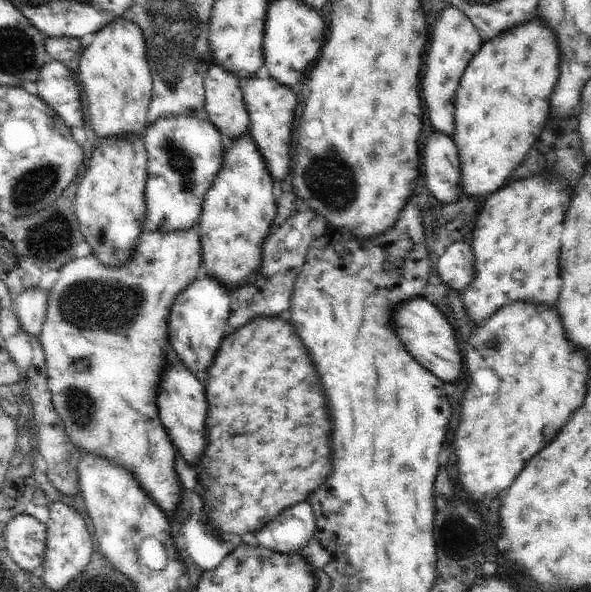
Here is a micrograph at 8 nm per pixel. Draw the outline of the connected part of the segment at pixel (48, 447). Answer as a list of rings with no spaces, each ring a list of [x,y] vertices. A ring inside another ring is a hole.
[[[30,336],[30,345],[32,346],[34,358],[30,363],[30,369],[23,376],[24,391],[32,401],[33,420],[32,423],[38,430],[38,457],[46,460],[46,476],[52,486],[70,496],[70,498],[78,498],[78,490],[80,488],[80,473],[78,463],[81,461],[79,450],[70,442],[66,434],[63,422],[60,420],[58,413],[53,405],[53,398],[49,389],[47,378],[47,364],[45,363],[45,352],[40,344],[39,338]],[[35,421],[35,422],[34,422]]]

